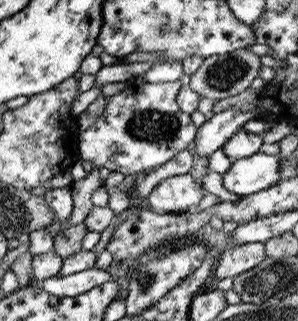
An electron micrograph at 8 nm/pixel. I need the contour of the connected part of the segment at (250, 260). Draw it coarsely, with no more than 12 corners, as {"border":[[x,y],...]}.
{"border":[[264,244],[224,251],[214,266],[221,280],[252,269],[265,258]]}

